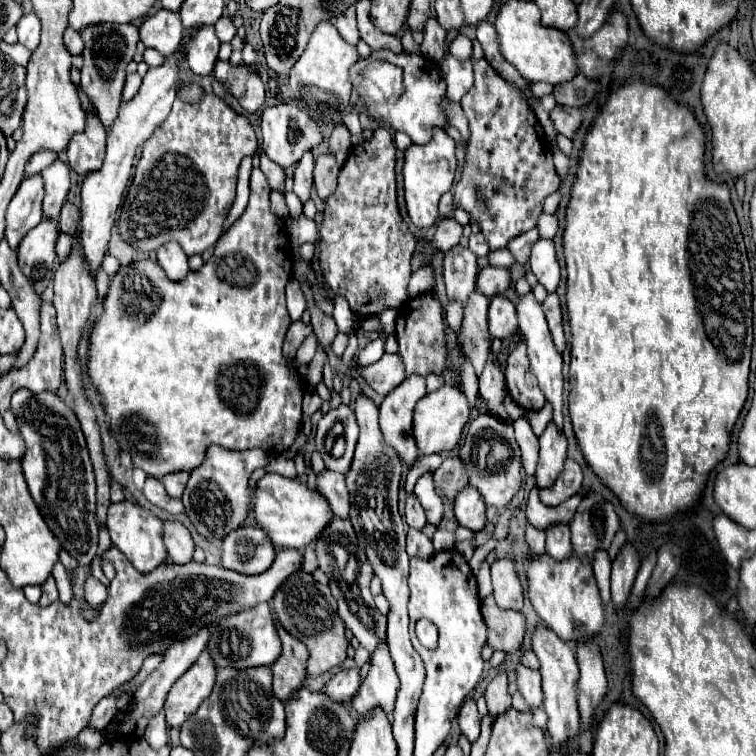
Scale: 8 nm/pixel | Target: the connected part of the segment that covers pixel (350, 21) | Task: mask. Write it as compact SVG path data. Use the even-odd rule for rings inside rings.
M349 7L343 15L333 17L331 23L339 29L341 37L343 37L347 43L351 43L351 45L357 45L357 43L359 43L361 37L359 37L359 29L357 29L357 19L355 19L355 7Z

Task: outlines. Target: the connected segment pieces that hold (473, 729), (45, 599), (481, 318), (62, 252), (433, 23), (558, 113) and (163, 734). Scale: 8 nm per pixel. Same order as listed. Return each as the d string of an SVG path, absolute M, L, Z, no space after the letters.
M467 699L459 711L459 727L461 733L473 743L481 733L481 715L477 711L475 699Z
M49 577L49 581L43 583L43 595L41 595L41 601L39 601L39 603L41 603L41 605L49 605L49 603L53 603L57 597L59 597L59 593L57 593L55 579Z
M473 291L467 297L465 317L457 337L461 353L473 363L477 375L481 375L487 363L487 355L493 341L487 329L487 309L489 309L489 299L483 297L479 291Z
M61 233L59 241L57 241L57 257L59 257L59 261L65 261L69 257L71 247L73 247L73 239L69 235Z
M429 19L420 45L422 55L434 62L441 61L447 49L445 41L447 41L447 31L437 23L437 19Z
M557 105L553 111L551 111L551 121L555 125L555 129L573 139L573 135L577 133L577 129L581 127L583 123L583 113L581 109L575 109L575 107L565 107L565 105Z
M163 711L157 713L157 715L147 723L143 737L149 741L149 745L151 745L153 749L159 749L159 747L167 745L167 739L169 739L169 737L167 737L167 725L165 725L165 713L163 713Z

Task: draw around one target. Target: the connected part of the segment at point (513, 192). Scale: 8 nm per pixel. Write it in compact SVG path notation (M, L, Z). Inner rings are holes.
M485 59L475 61L475 85L461 99L471 137L461 181L455 185L455 203L481 227L491 251L505 249L511 237L537 225L547 195L559 189L549 147L539 131L537 119L519 89L505 81Z

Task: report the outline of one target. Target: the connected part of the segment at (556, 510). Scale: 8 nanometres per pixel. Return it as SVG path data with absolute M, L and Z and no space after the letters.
M533 489L529 493L529 501L527 501L527 507L525 507L525 515L527 515L527 521L539 529L539 531L545 531L547 525L559 525L559 523L571 523L571 517L575 515L575 509L579 507L581 503L581 495L573 495L571 499L567 499L565 503L557 505L557 507L547 507L539 501L539 493L537 489Z

